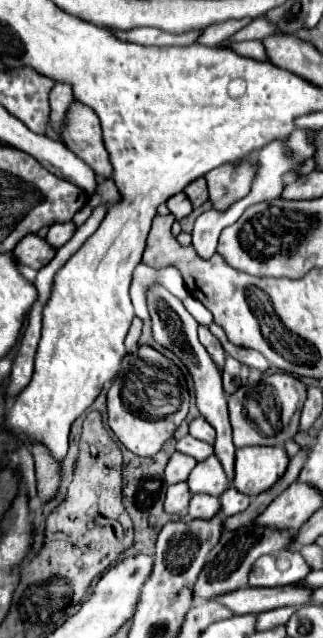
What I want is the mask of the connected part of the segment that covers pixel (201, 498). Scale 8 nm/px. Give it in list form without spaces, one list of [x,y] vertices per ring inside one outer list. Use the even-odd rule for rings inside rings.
[[[194,494],[188,506],[188,516],[190,518],[202,518],[210,520],[220,512],[220,500],[208,494]]]

